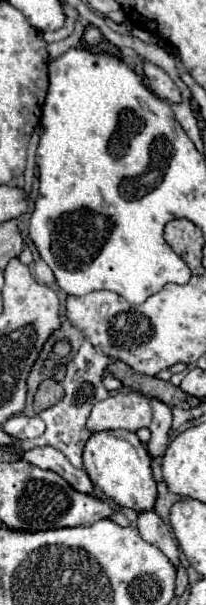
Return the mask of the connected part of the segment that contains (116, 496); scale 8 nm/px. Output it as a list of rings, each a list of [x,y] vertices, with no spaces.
[[[97,431],[89,437],[83,449],[83,469],[91,481],[105,493],[107,499],[121,507],[133,507],[135,511],[149,511],[155,505],[157,485],[151,475],[151,457],[143,443],[131,431]]]

